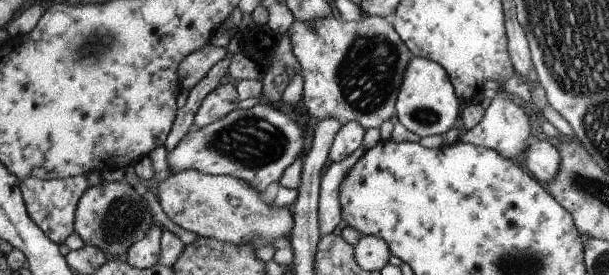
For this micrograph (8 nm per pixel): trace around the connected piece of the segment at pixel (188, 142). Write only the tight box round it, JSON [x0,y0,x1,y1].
[167,101,305,193]

